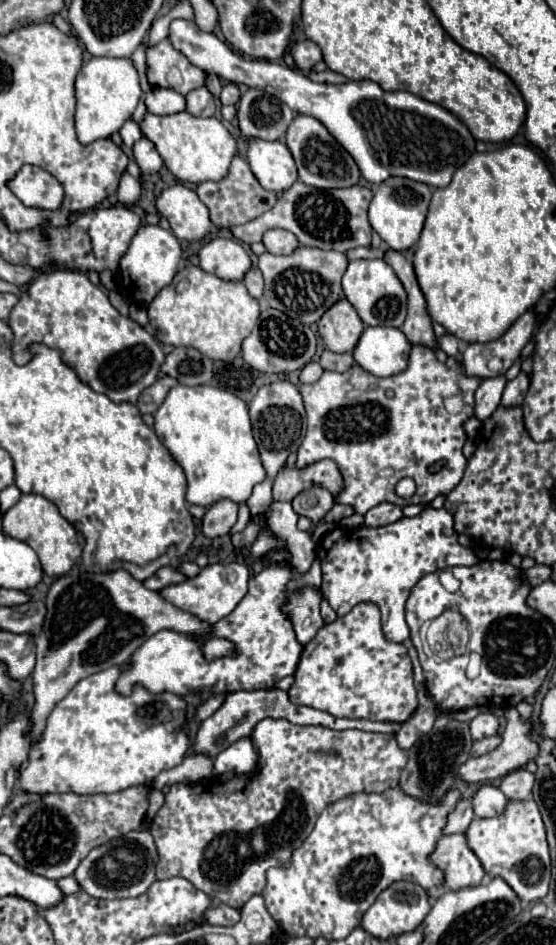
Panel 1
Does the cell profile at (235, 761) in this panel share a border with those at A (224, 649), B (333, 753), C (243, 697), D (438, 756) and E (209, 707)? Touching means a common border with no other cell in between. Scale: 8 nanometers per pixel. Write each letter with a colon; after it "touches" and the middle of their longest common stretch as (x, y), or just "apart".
A: apart
B: touches (243, 773)
C: touches (230, 744)
D: apart
E: apart

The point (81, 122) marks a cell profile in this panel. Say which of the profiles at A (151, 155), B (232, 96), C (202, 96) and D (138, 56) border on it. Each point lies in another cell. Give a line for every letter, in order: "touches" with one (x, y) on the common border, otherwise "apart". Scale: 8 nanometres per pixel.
A: apart
B: apart
C: apart
D: touches (137, 72)

